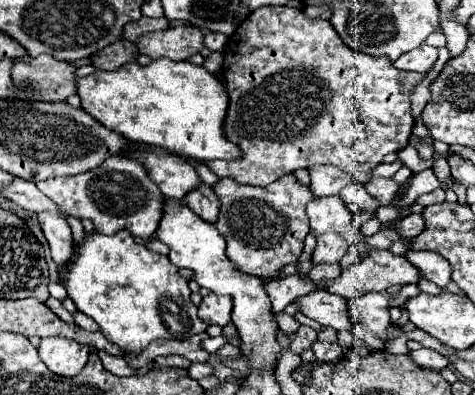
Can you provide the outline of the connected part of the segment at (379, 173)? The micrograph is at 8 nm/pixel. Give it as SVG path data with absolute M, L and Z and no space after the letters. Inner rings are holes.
M396 160L394 164L378 164L374 170L372 170L372 178L392 178L396 174L396 170L402 168L402 162Z

